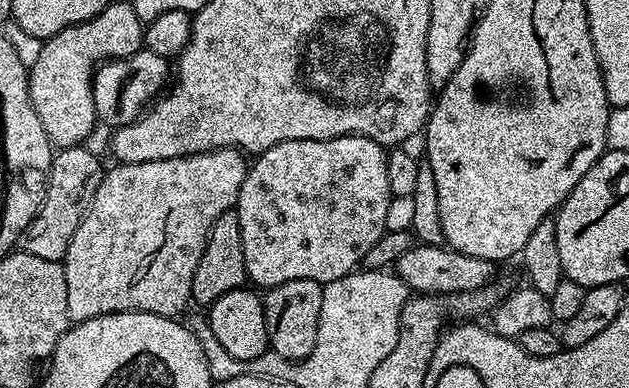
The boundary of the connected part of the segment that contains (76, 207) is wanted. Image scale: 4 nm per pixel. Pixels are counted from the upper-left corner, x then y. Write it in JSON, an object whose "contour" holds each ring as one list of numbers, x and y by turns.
{"contour":[[87,145,65,147,52,154,45,197,33,221,29,221,29,225,21,233,18,250,45,261,63,262,69,241,73,241,73,233,77,233,77,225,81,225,89,209,89,201,93,201,93,193,97,193,97,185,101,185,105,174,105,167,99,164,98,157,89,148]]}

